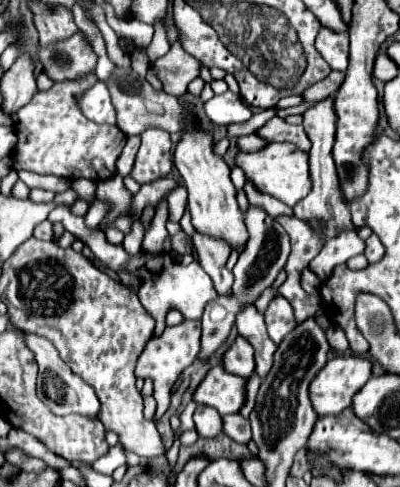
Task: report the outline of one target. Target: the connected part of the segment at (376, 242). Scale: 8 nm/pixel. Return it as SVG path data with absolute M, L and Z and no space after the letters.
M375 233L365 241L365 257L369 259L369 263L375 263L383 257L383 243Z

